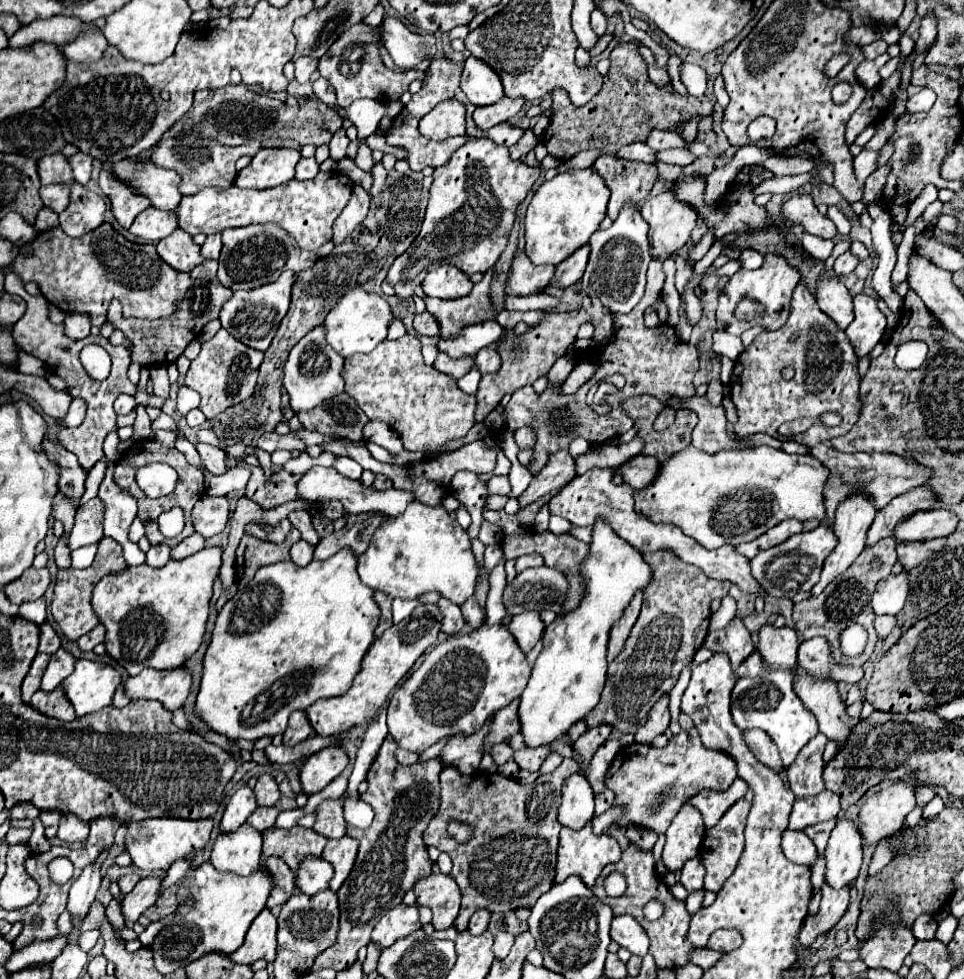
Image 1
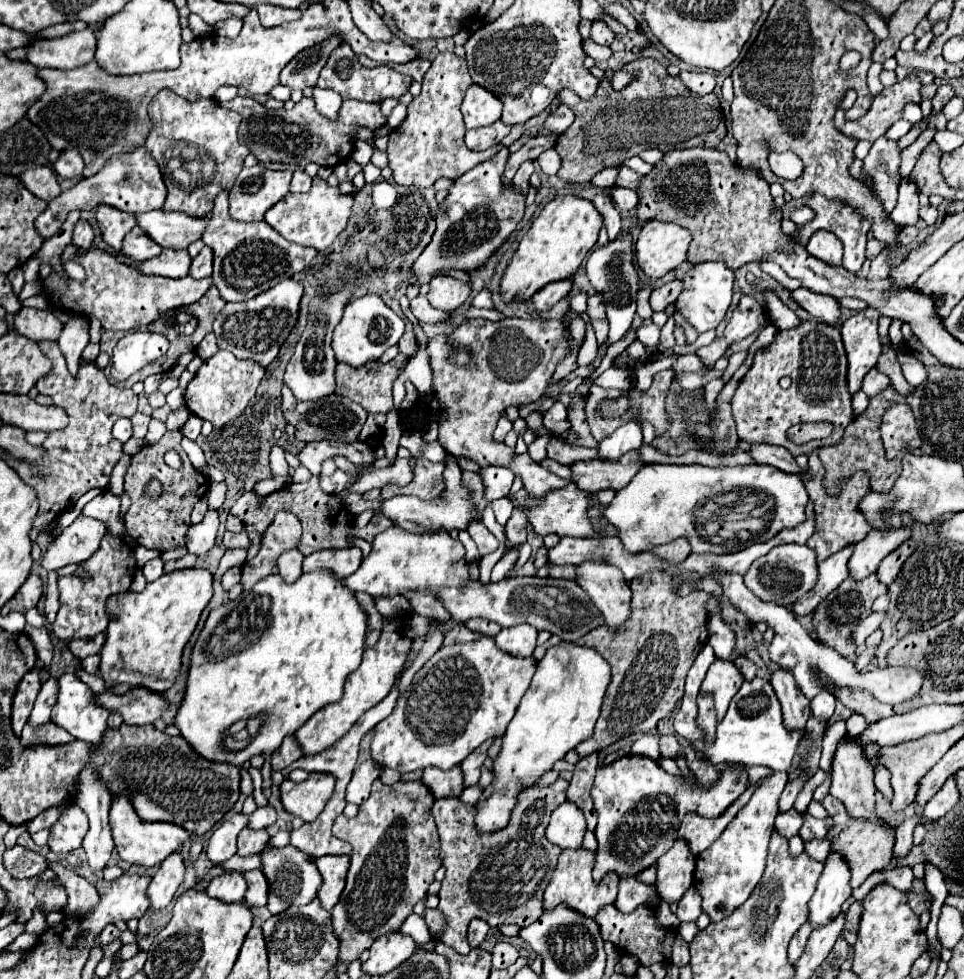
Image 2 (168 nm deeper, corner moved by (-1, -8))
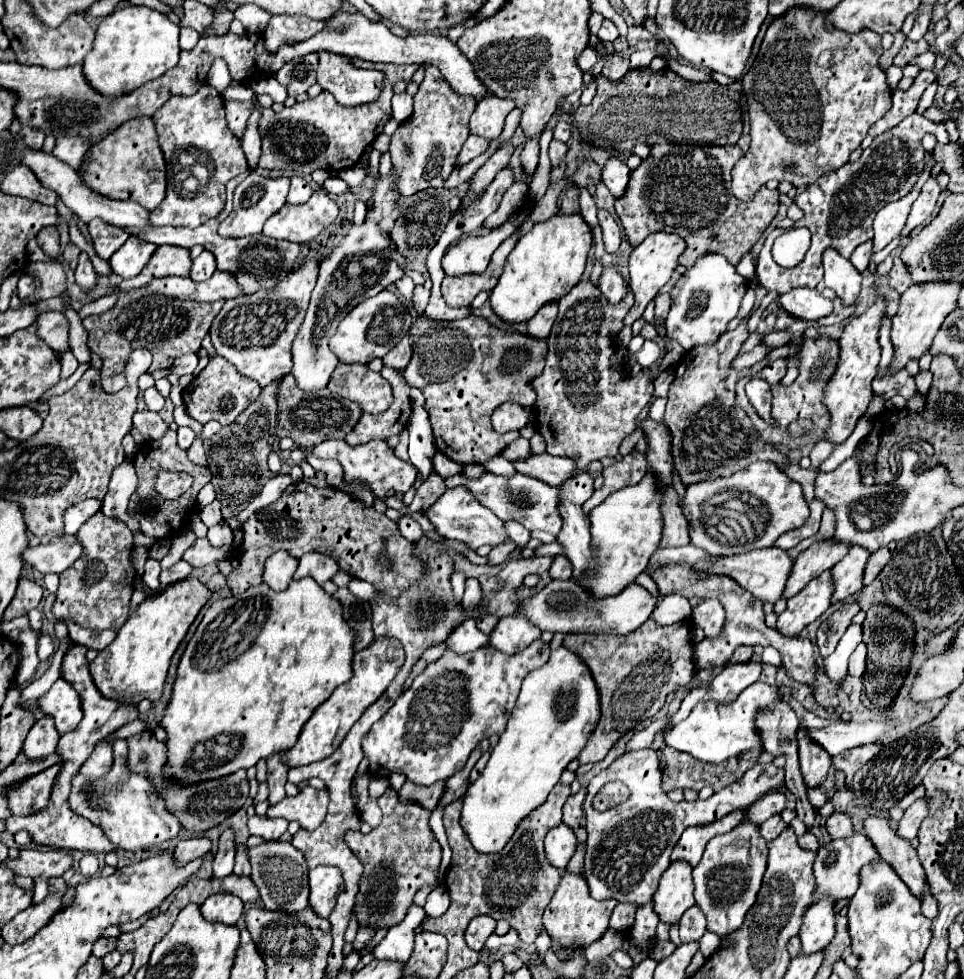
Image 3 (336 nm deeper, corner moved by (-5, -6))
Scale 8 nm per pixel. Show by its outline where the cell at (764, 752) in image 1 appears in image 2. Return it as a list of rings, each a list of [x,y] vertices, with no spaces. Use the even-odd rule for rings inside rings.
[[[774,772],[768,778],[764,778],[750,802],[736,814],[736,818],[718,838],[718,842],[714,842],[708,850],[696,856],[694,888],[702,896],[702,910],[710,916],[710,922],[720,922],[722,918],[730,916],[738,906],[742,906],[742,902],[748,900],[758,880],[762,878],[768,842],[774,818],[778,814],[778,796],[782,794],[786,782],[788,774],[782,772]]]

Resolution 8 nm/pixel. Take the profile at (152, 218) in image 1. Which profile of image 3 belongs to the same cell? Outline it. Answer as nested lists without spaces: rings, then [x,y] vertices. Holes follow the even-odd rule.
[[[132,234],[124,242],[124,246],[110,258],[110,266],[122,278],[134,278],[146,266],[146,262],[152,258],[156,248],[158,248],[156,244],[146,242]]]

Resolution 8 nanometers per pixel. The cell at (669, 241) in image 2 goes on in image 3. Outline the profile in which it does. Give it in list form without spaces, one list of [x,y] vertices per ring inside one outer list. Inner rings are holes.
[[[654,232],[650,234],[642,244],[638,244],[632,254],[630,254],[630,290],[636,296],[634,306],[630,308],[630,312],[626,314],[624,324],[630,324],[634,320],[638,320],[646,308],[646,304],[658,294],[658,290],[670,280],[672,272],[678,266],[678,258],[680,254],[686,250],[686,242],[678,236],[678,234],[666,234],[666,232]]]

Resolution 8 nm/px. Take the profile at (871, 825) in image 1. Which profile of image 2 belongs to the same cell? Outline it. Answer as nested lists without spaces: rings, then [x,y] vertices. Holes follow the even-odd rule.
[[[852,822],[846,826],[834,840],[832,840],[832,852],[842,854],[850,866],[850,886],[858,888],[872,872],[884,870],[892,862],[892,848],[894,848],[894,828],[882,826],[882,822]]]

